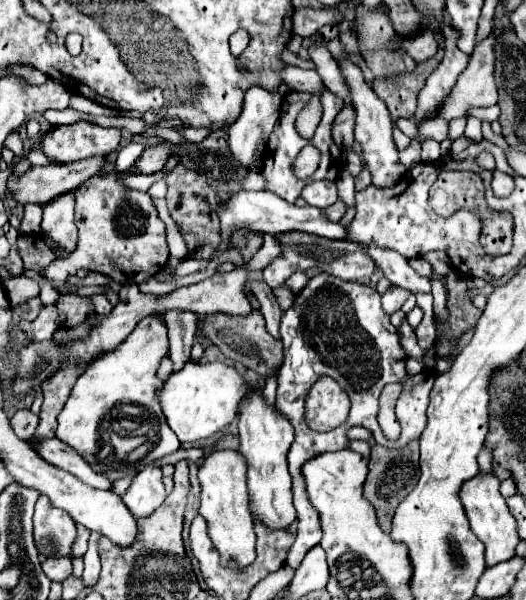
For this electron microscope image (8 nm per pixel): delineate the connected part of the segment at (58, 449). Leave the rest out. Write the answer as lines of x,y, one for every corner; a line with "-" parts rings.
51,438
51,440
39,440
33,442
33,448
39,450
41,458
47,460
49,464
77,476
79,480
83,480
85,484
99,488
99,490
113,490
113,480
95,472
89,462
85,462
77,450
73,450
71,446
67,446
65,442
61,442
59,438

